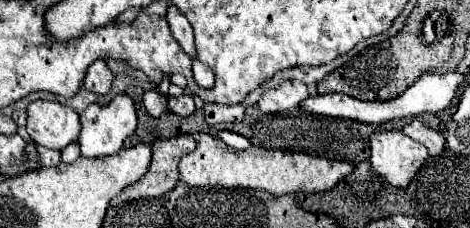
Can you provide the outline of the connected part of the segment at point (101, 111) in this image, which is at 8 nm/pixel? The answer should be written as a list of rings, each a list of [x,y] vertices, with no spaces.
[[[120,93],[116,99],[112,99],[108,105],[100,107],[96,103],[88,105],[82,115],[80,115],[80,137],[78,137],[78,145],[80,145],[80,153],[82,157],[88,159],[96,159],[96,157],[106,157],[106,155],[114,155],[122,149],[124,141],[134,133],[136,129],[136,109],[132,99],[126,93]]]

